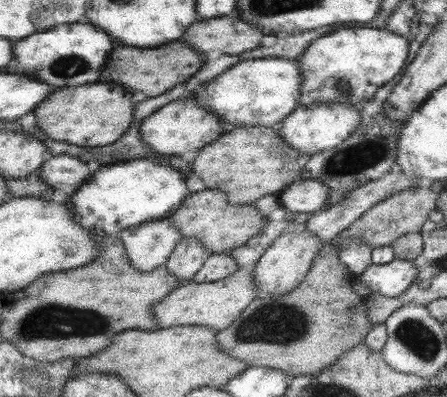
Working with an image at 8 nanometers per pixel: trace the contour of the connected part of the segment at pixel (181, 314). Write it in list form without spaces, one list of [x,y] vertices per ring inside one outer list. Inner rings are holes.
[[[237,267],[237,270],[223,280],[217,280],[209,284],[200,284],[187,281],[175,287],[175,290],[166,297],[160,299],[152,306],[152,319],[158,329],[168,329],[176,326],[197,325],[207,327],[218,333],[226,329],[247,308],[247,305],[257,297],[258,291],[251,282],[253,267]]]

